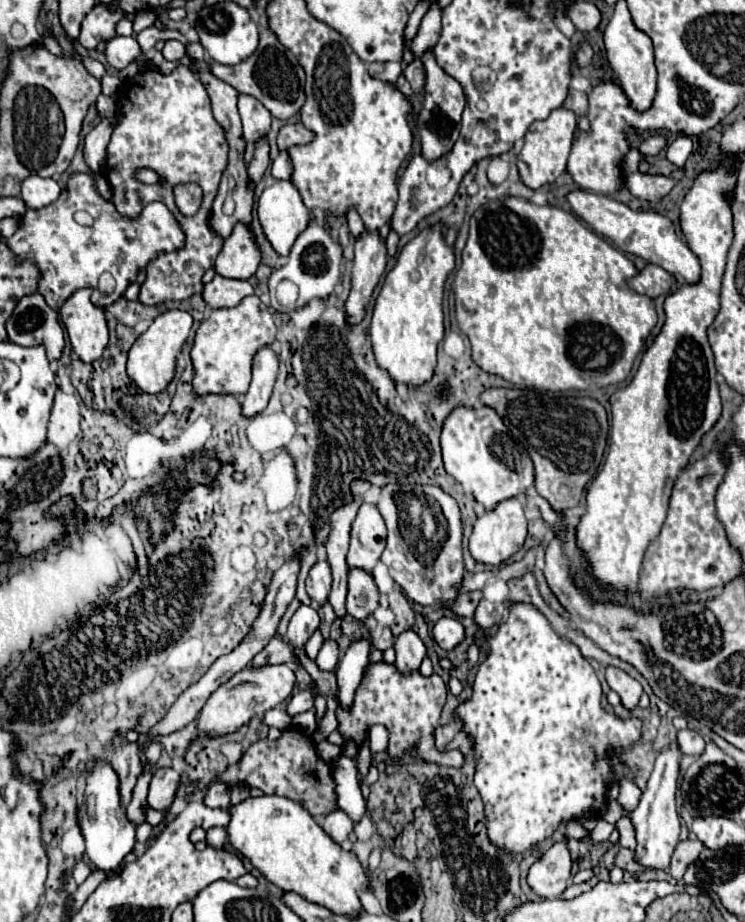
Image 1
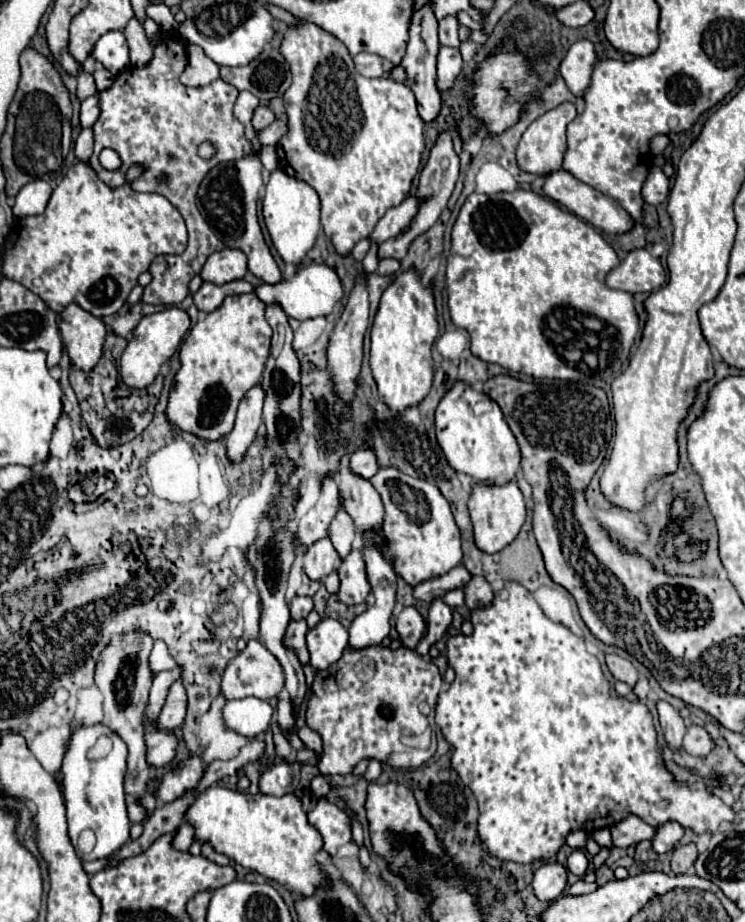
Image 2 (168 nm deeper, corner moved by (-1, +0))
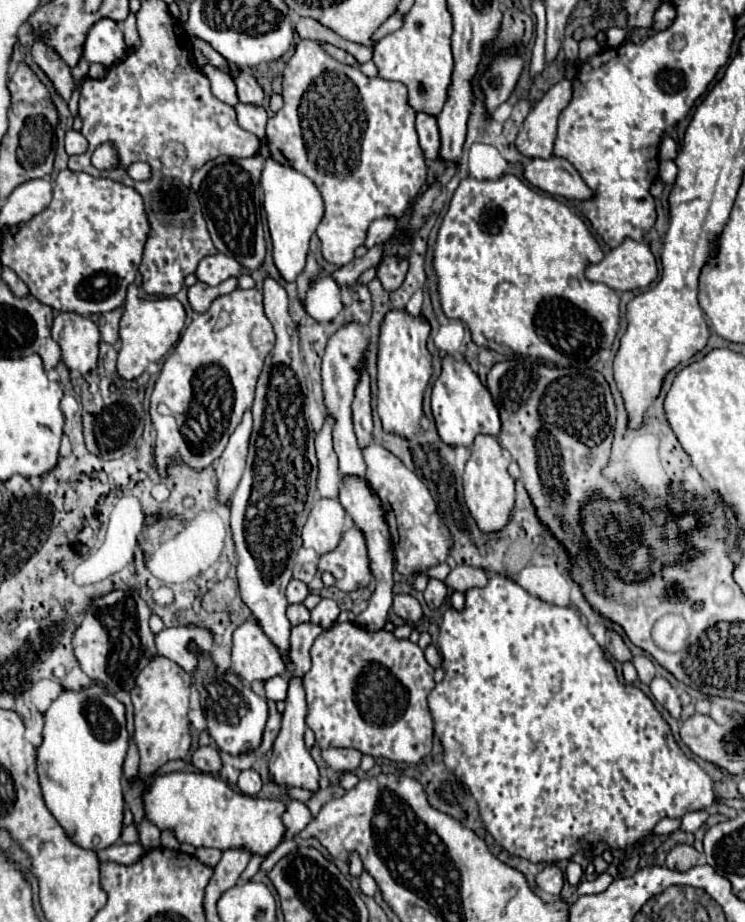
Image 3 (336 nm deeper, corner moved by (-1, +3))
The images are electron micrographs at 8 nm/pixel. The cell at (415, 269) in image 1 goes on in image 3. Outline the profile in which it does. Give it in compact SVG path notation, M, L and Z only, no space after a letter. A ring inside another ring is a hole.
M405 311L387 313L381 325L379 355L377 355L377 413L383 423L383 431L411 439L421 429L423 417L423 391L431 379L431 355L427 351L429 323L423 317L411 317Z

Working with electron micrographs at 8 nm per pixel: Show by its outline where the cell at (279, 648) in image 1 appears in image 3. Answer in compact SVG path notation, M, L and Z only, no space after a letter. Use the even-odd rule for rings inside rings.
M299 603L299 605L289 605L287 607L287 619L291 621L291 625L299 625L299 623L305 623L309 621L309 609Z

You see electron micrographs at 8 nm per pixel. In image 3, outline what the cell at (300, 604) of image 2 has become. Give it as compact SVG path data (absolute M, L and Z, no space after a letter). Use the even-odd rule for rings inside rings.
M291 579L289 585L287 585L285 595L287 595L287 601L289 601L289 603L303 603L305 597L309 595L309 589L307 589L307 585L305 585L303 581Z

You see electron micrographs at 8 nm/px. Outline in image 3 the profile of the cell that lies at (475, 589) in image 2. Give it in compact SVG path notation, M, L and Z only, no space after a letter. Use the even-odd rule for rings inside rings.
M457 565L455 569L451 569L451 573L447 575L445 581L447 581L447 587L451 587L453 591L465 593L471 587L487 585L487 573L483 569L477 569L477 567Z

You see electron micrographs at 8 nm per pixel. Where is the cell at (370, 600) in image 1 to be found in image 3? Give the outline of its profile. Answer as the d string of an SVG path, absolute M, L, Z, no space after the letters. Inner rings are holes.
M351 527L343 533L339 545L333 551L319 557L317 569L321 573L329 571L337 581L335 587L341 591L355 591L369 585L373 579L369 565L365 535L357 527Z

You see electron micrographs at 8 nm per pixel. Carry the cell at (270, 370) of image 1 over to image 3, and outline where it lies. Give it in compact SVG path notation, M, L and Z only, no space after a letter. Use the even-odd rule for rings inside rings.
M251 411L243 415L243 421L231 435L227 449L215 461L215 475L217 475L217 501L221 505L229 505L231 497L241 481L243 469L245 469L245 459L247 459L247 445L249 445L249 435L251 435Z

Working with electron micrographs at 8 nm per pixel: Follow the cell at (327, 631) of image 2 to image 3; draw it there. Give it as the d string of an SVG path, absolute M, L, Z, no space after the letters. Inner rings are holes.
M321 599L321 603L311 611L311 621L329 627L339 615L339 607L333 599Z

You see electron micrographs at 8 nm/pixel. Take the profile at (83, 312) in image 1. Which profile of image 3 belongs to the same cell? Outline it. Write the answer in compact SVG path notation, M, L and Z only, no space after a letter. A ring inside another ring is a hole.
M59 313L51 327L51 337L61 347L63 363L69 371L89 373L97 367L99 329L97 325L77 313Z

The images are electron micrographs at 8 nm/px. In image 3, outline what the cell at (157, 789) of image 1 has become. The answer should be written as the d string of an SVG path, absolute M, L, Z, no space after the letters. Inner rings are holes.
M207 745L207 747L199 747L195 753L193 753L193 765L203 771L203 773L219 773L221 771L221 757L219 757L219 751L217 747L213 745Z

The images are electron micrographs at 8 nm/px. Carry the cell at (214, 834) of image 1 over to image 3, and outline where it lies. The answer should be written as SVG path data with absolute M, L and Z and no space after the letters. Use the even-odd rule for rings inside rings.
M201 847L201 849L197 849L195 857L197 857L201 863L205 863L207 867L215 867L215 865L219 863L219 859L221 859L221 851L219 851L219 849Z

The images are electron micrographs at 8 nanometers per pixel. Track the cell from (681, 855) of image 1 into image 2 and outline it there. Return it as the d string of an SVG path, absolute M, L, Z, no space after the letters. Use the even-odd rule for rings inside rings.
M685 844L685 846L677 846L673 850L673 856L671 856L671 870L673 874L687 874L691 872L693 864L697 860L697 848L695 844Z

